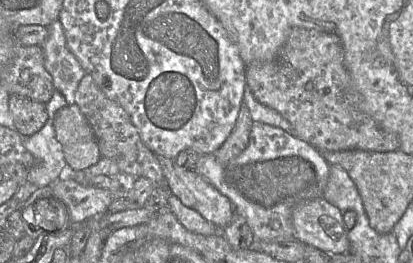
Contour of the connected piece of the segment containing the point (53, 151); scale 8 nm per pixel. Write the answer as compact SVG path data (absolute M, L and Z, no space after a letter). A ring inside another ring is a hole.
M57 90L54 91L51 99L46 104L47 122L41 130L31 136L21 136L23 146L33 155L36 160L34 166L28 169L28 181L34 183L38 187L46 187L53 185L57 180L69 174L68 165L63 153L62 145L56 138L54 129L54 117L56 112L67 106L65 97Z

